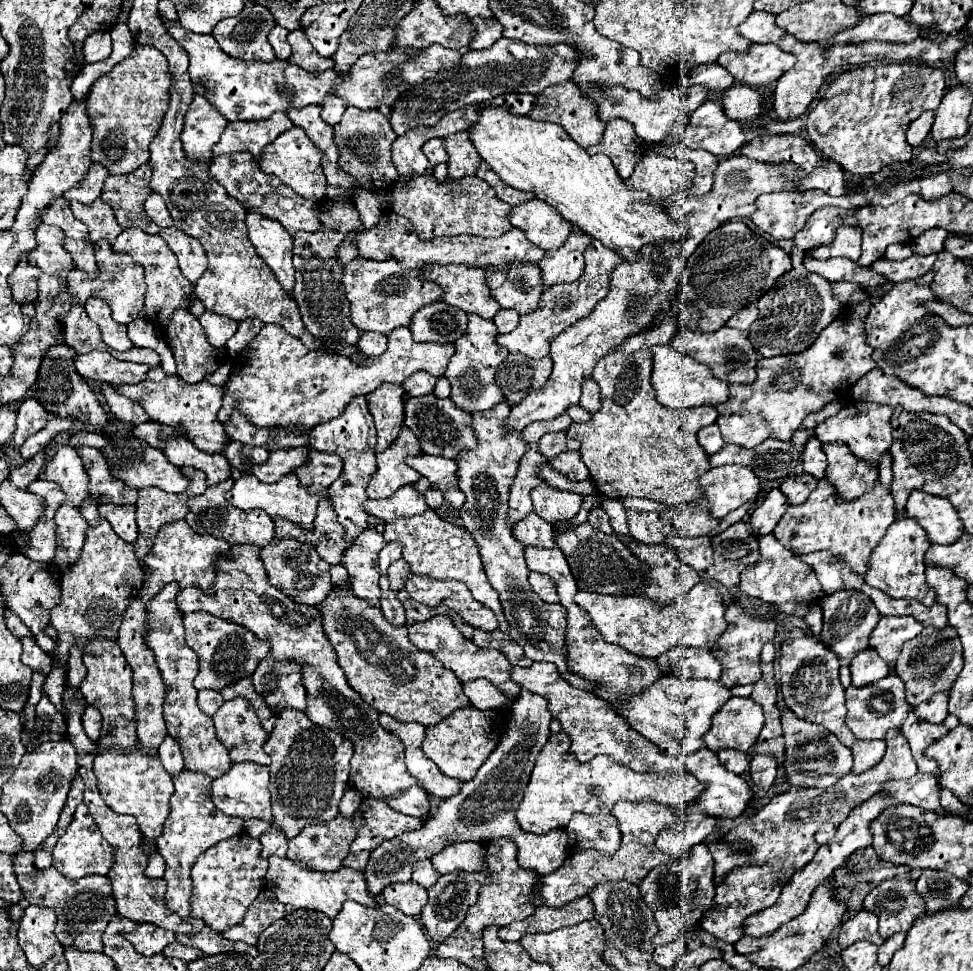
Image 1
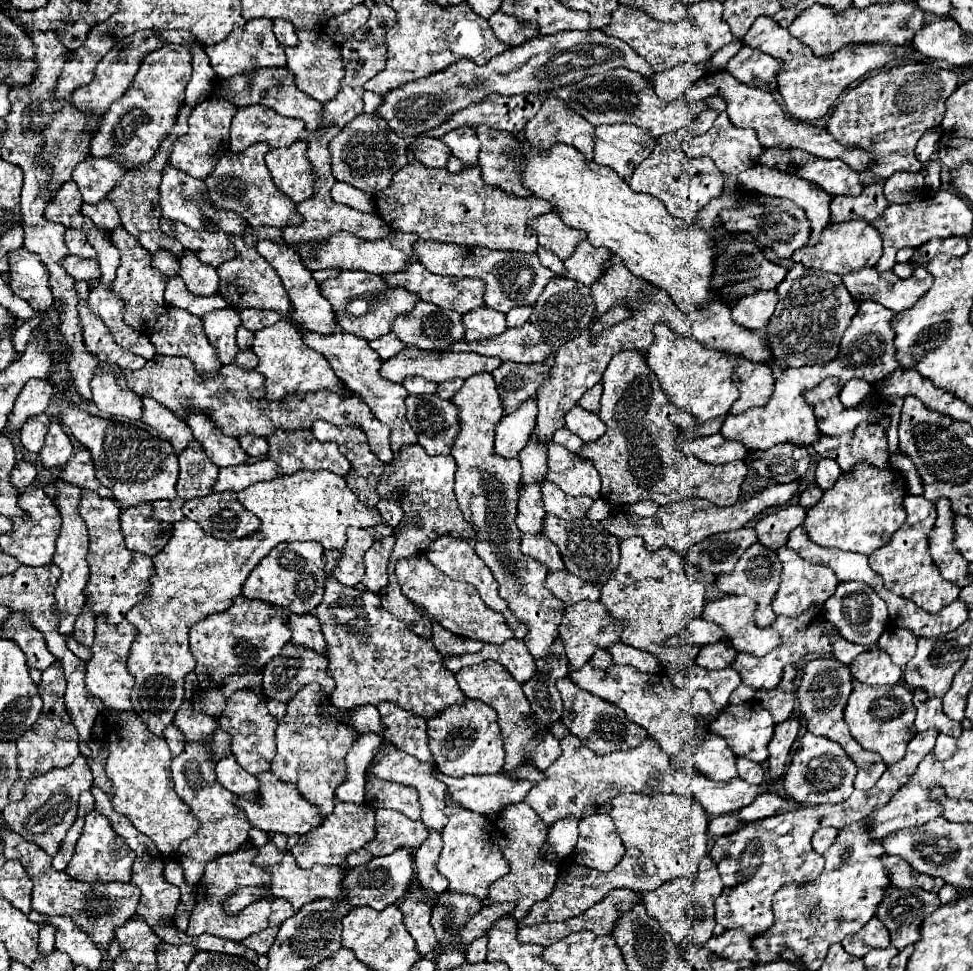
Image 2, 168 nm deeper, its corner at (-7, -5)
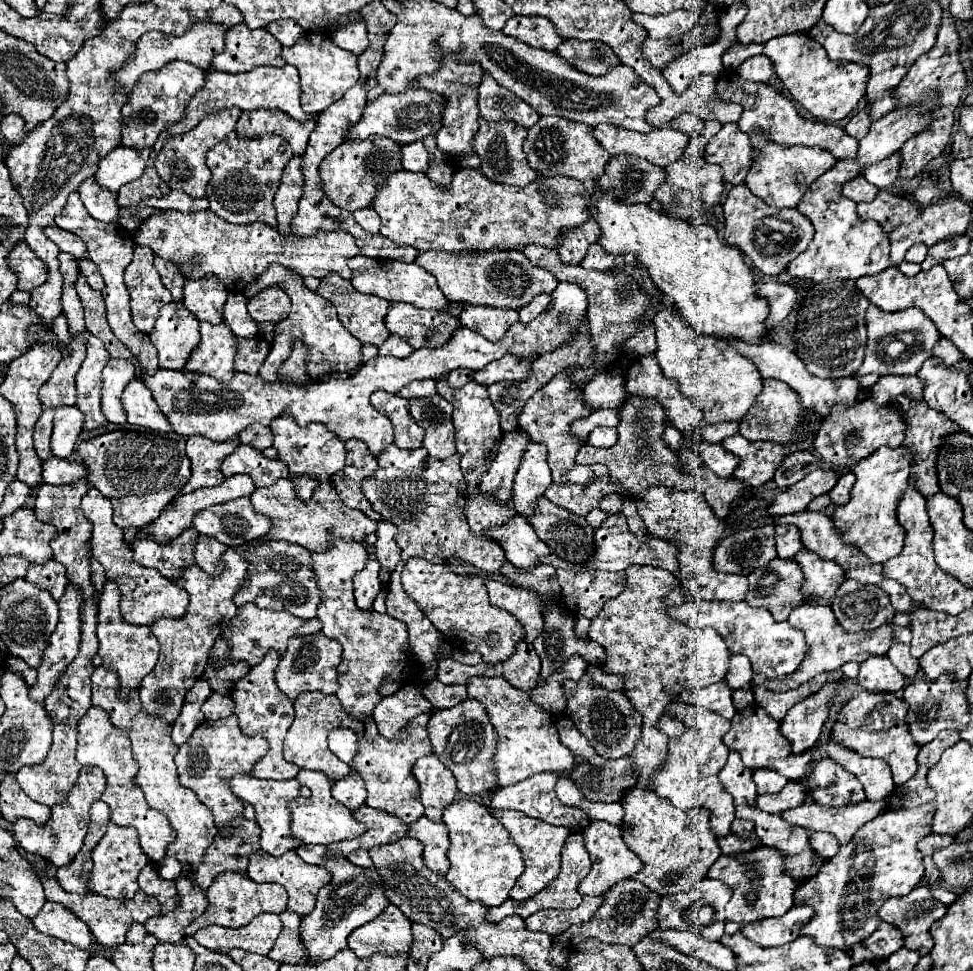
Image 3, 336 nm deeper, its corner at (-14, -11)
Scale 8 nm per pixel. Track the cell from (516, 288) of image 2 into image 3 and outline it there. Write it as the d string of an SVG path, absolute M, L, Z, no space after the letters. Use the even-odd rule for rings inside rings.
M422 251L416 261L438 281L448 301L488 305L498 309L522 309L540 293L552 293L558 279L546 269L532 265L522 251L486 251L486 253L448 253Z

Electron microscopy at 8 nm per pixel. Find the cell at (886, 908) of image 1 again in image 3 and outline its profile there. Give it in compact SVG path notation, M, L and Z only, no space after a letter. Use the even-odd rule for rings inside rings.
M918 885L906 897L890 897L878 911L880 919L898 927L904 935L904 947L918 951L920 955L930 953L934 947L930 937L930 925L944 917L946 905L934 899L926 885Z

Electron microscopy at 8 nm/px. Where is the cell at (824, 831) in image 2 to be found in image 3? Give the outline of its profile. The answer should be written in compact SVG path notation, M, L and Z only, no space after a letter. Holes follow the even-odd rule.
M812 833L810 845L822 859L832 859L840 849L838 839L834 839L834 835L830 835L830 833Z

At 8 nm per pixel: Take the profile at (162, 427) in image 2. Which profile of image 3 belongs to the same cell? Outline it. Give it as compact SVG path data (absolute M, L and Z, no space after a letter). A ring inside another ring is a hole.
M136 377L128 383L128 387L124 389L124 395L122 395L122 405L128 413L128 423L138 425L138 427L146 427L152 431L174 433L174 429L170 429L166 415L162 415L158 411L158 405L154 403L150 389L144 387L142 377Z

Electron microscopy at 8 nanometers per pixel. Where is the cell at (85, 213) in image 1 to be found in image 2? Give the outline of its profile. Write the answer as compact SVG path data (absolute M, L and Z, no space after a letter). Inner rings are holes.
M101 199L99 203L93 203L93 205L83 203L83 215L89 217L95 225L99 225L99 227L103 227L107 231L113 231L115 227L121 225L117 209L109 199Z

